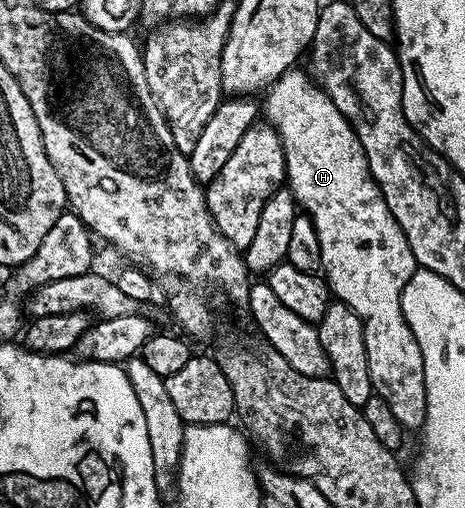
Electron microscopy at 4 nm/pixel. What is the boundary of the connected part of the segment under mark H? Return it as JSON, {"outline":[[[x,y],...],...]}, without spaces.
{"outline":[[[293,67],[272,82],[263,94],[262,113],[268,116],[265,117],[267,124],[280,136],[280,146],[284,149],[286,188],[294,195],[297,206],[314,223],[322,276],[331,296],[350,307],[350,311],[354,311],[364,324],[366,367],[370,367],[373,394],[390,407],[401,429],[416,431],[424,423],[424,364],[418,341],[402,315],[402,291],[406,283],[410,283],[410,275],[414,275],[418,268],[414,251],[410,251],[410,243],[406,243],[406,235],[402,235],[398,219],[394,219],[390,207],[386,207],[386,199],[372,178],[366,151],[362,151],[362,143],[354,127],[344,118],[342,111],[334,107],[328,94],[305,70],[304,73],[300,67]]]}

